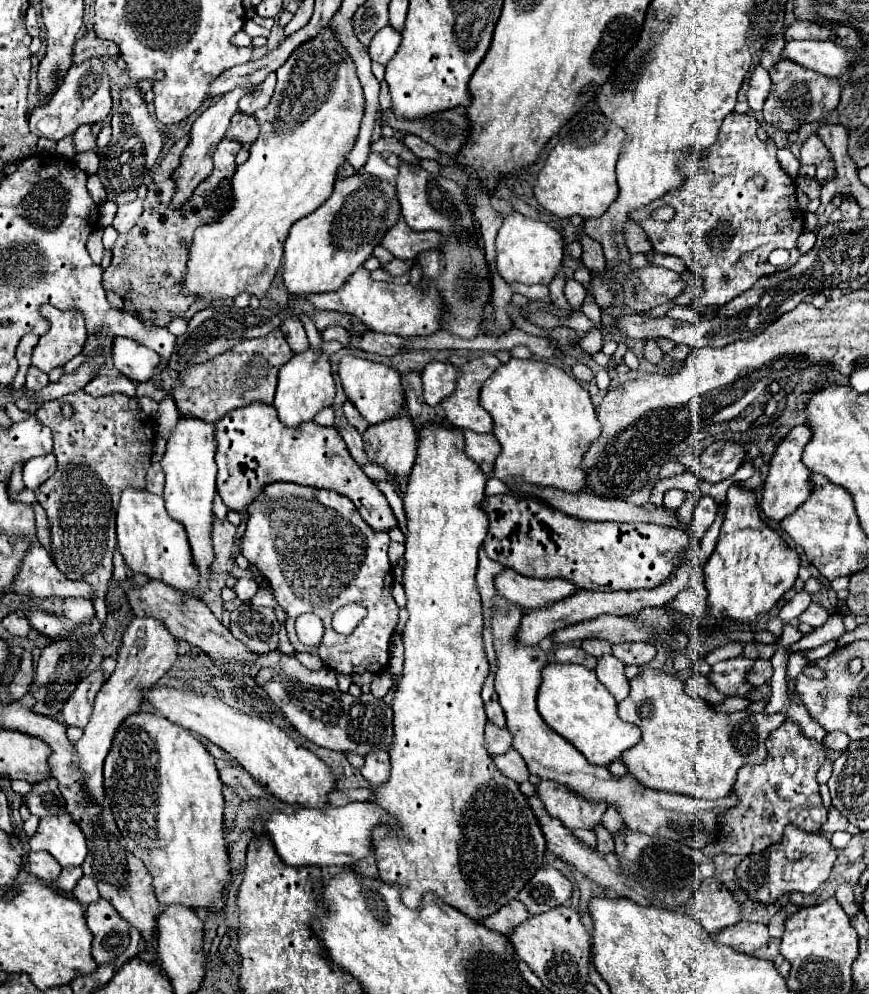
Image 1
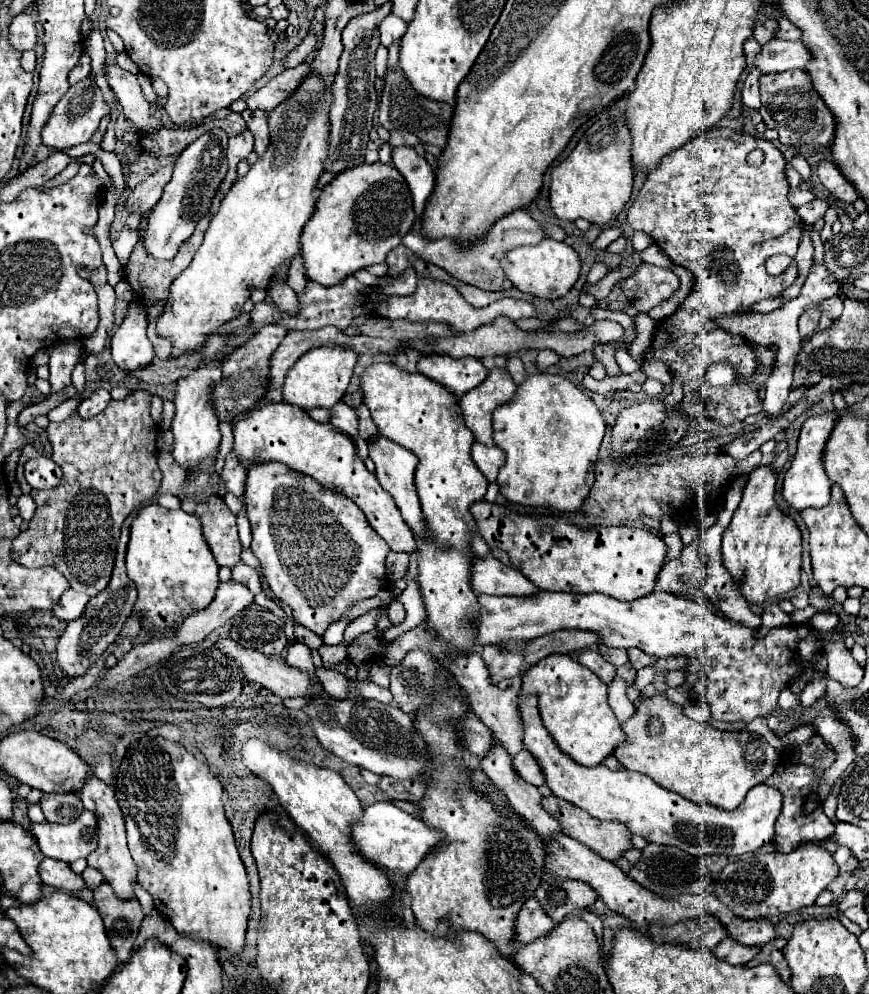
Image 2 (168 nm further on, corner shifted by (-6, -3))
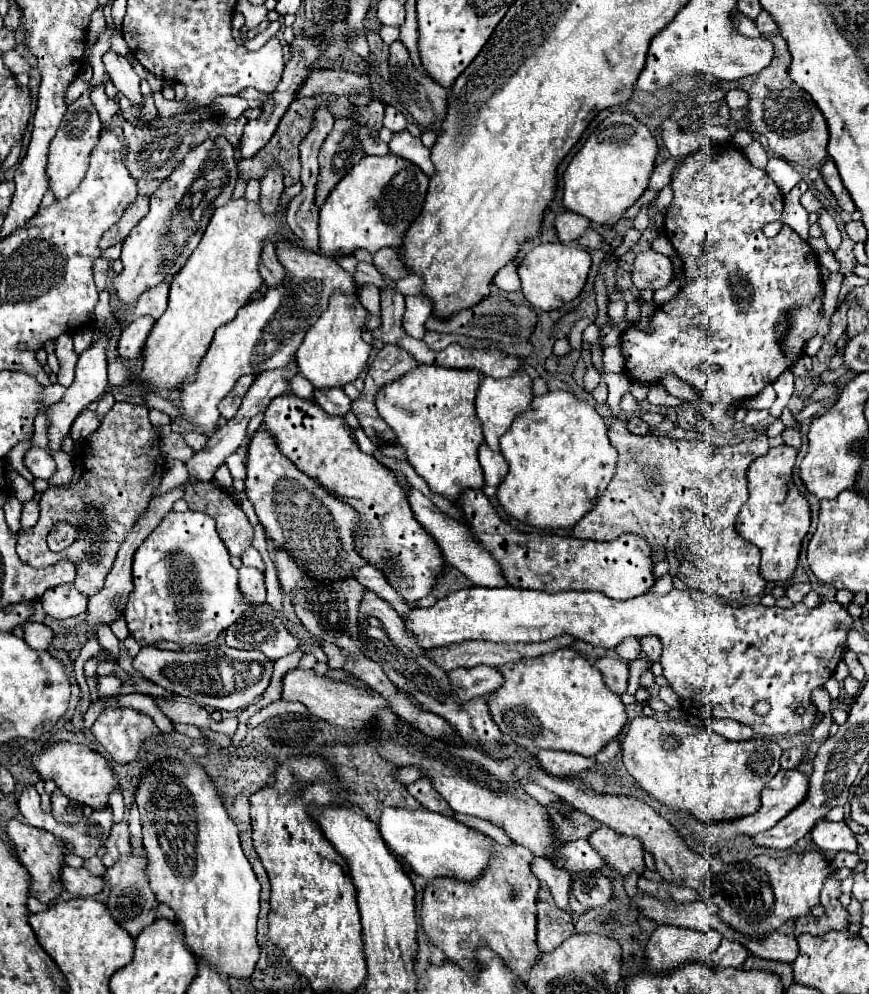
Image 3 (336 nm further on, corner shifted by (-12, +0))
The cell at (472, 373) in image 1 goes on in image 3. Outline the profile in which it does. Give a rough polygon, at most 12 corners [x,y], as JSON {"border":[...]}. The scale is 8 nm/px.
{"border":[[483,377],[475,409],[485,443],[499,437],[533,401],[531,377]]}

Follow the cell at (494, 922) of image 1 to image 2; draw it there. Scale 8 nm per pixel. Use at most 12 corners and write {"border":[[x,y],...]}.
{"border":[[529,898],[517,916],[517,942],[529,944],[557,922]]}

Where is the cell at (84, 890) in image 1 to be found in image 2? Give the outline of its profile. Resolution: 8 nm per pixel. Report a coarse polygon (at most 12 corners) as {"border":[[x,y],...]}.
{"border":[[87,866],[83,880],[87,888],[97,888],[103,882],[99,870]]}

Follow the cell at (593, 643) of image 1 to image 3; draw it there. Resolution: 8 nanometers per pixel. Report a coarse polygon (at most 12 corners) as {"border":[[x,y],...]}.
{"border":[[629,637],[615,647],[617,655],[633,661],[641,653],[639,639]]}

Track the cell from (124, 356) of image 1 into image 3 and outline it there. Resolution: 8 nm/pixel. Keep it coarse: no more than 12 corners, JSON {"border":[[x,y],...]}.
{"border":[[153,317],[129,323],[119,339],[119,355],[137,359],[143,355]]}

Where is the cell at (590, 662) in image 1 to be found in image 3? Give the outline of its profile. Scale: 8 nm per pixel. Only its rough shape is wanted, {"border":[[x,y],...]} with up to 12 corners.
{"border":[[615,657],[595,661],[607,687],[627,691],[627,663]]}

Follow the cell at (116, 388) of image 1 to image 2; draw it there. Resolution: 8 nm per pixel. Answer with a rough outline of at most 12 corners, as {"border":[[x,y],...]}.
{"border":[[105,388],[79,404],[79,418],[89,420],[105,410],[111,400]]}

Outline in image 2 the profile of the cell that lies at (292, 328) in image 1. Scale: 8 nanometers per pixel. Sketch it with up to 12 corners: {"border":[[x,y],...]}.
{"border":[[271,282],[269,296],[285,312],[297,314],[297,294],[285,282]]}

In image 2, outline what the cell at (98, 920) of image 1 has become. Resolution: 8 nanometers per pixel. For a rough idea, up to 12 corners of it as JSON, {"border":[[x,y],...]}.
{"border":[[107,882],[95,906],[119,960],[127,962],[145,918]]}

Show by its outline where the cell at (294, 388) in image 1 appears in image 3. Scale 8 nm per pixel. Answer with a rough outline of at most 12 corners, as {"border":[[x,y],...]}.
{"border":[[333,293],[297,349],[315,389],[343,387],[365,369],[367,311]]}

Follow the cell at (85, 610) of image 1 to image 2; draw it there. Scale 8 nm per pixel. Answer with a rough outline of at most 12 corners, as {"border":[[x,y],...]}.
{"border":[[69,588],[53,606],[57,618],[69,622],[81,616],[87,594]]}

